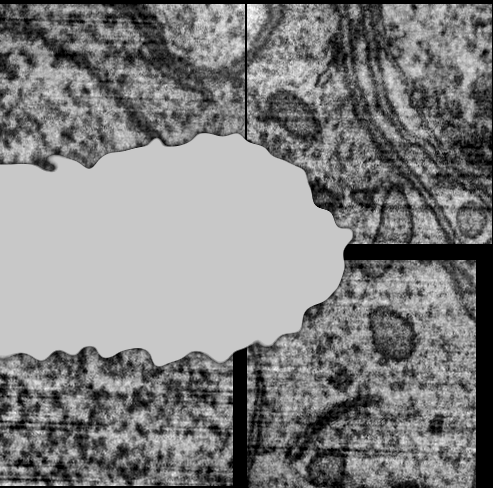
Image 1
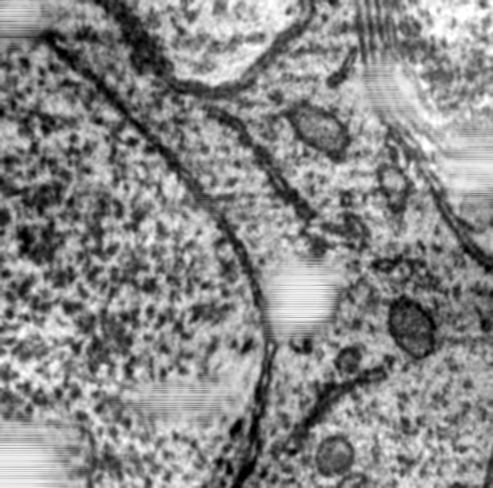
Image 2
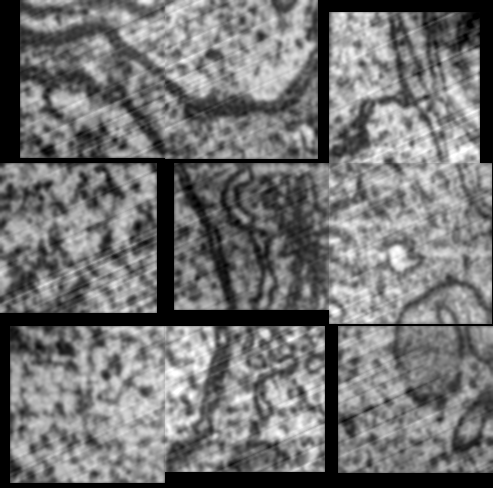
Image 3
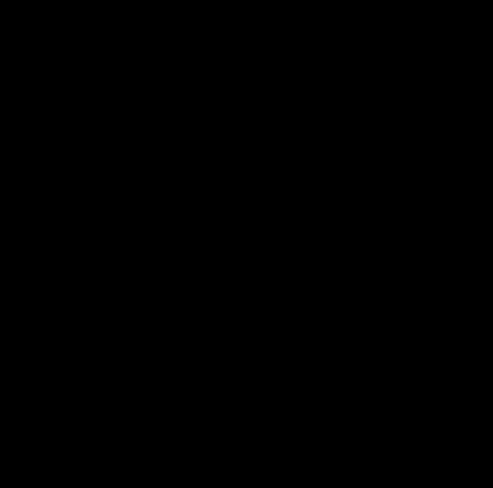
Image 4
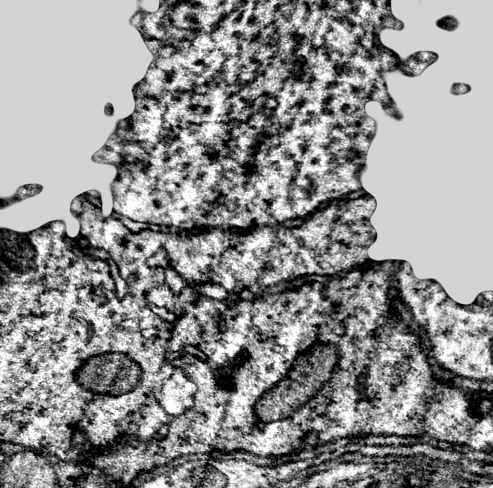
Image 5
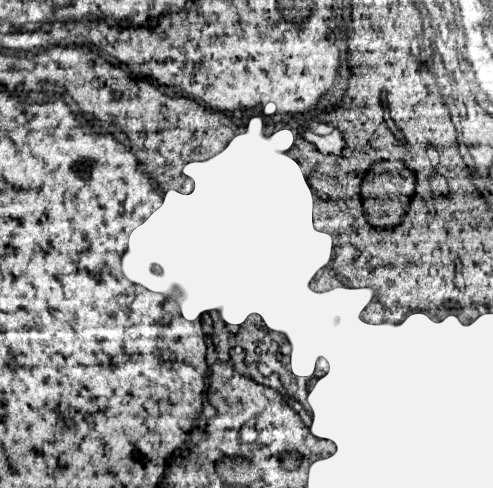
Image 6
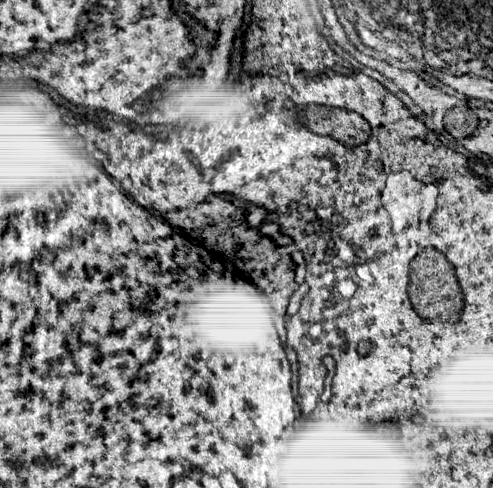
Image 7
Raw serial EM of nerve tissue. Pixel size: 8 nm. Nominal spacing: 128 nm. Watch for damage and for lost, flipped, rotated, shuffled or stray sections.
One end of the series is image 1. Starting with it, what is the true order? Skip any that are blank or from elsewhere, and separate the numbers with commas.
1, 2, 5, 7, 3, 6

